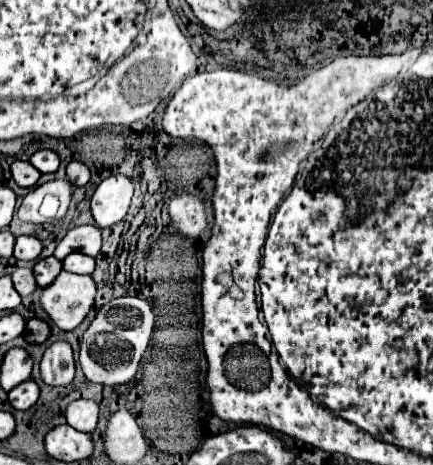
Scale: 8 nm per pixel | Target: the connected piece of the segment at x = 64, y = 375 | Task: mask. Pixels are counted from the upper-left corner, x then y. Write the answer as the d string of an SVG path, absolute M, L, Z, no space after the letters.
M66 340L50 344L40 362L42 380L50 386L68 386L74 380L74 358L72 348Z

